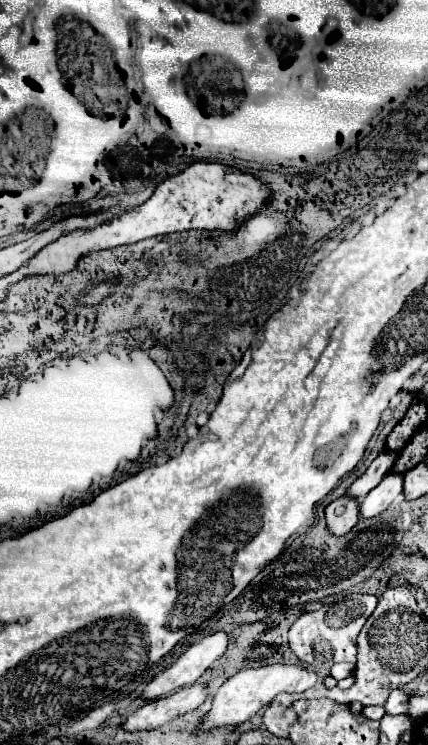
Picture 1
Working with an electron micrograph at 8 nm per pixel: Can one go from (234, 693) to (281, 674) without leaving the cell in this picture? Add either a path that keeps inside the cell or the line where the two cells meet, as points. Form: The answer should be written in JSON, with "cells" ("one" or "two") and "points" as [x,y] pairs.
{"cells":"one","points":[[258,694]]}

